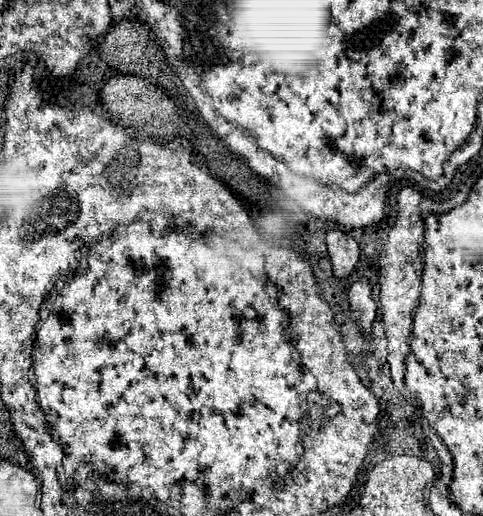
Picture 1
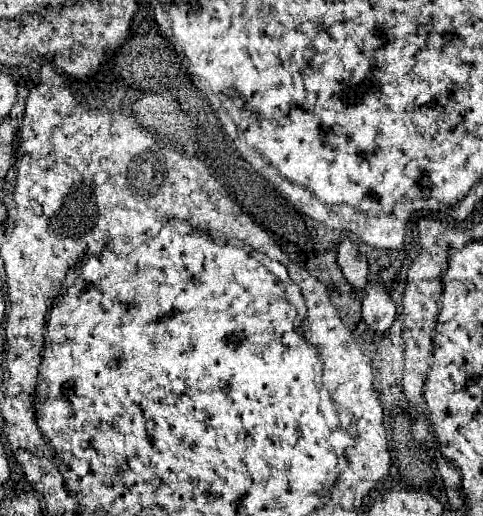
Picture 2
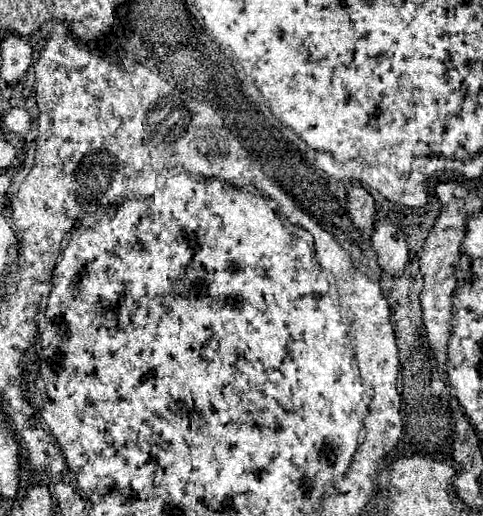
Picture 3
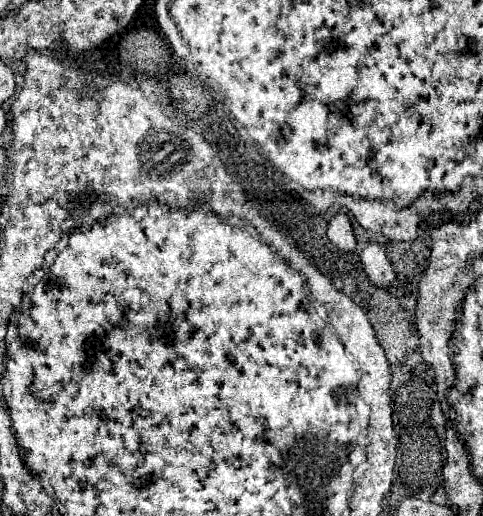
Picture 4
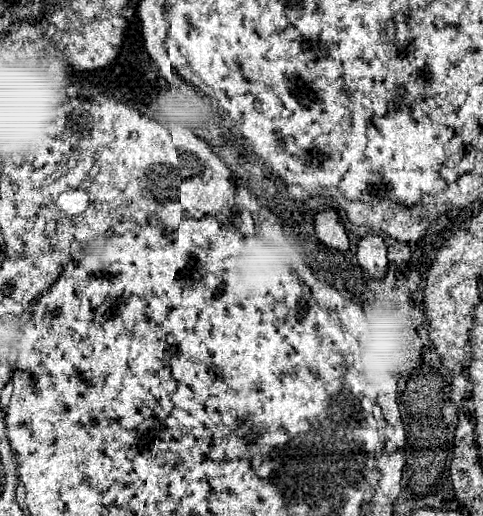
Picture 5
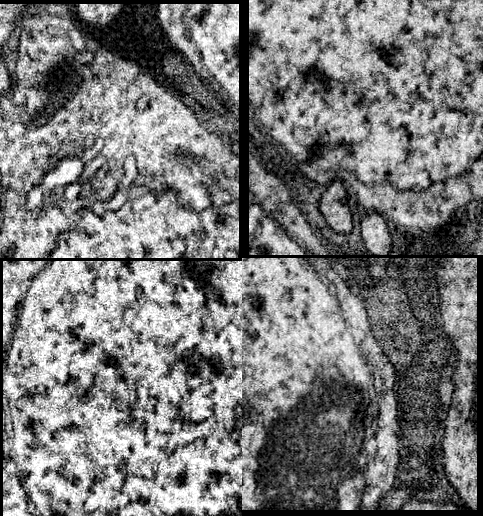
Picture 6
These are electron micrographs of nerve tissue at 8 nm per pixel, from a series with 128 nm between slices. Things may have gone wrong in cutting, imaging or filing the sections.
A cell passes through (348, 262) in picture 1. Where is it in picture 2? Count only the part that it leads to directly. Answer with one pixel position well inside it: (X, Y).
(354, 265)

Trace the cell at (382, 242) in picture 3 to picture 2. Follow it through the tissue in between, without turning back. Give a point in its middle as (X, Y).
(379, 311)

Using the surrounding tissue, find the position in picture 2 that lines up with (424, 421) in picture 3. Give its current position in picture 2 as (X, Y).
(415, 460)

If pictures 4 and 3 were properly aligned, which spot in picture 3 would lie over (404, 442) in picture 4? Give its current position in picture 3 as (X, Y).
(414, 403)

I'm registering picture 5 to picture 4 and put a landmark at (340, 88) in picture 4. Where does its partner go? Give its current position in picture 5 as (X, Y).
(332, 95)

